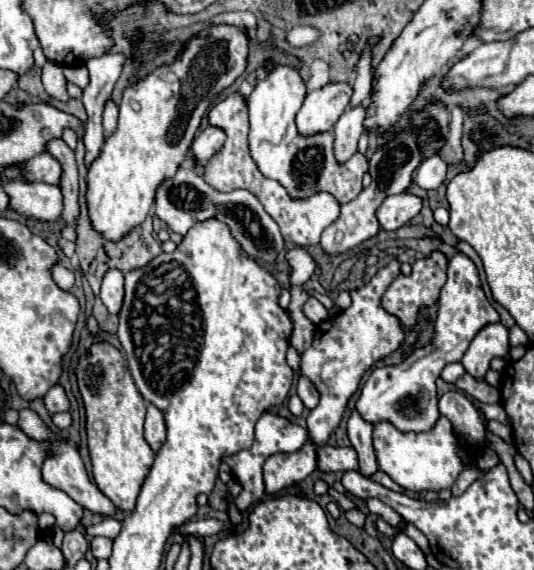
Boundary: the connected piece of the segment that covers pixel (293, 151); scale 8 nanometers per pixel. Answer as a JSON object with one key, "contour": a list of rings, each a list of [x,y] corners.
{"contour":[[[267,65],[269,77],[259,81],[255,91],[249,97],[249,153],[257,163],[257,169],[263,177],[275,179],[279,185],[287,189],[291,199],[309,199],[315,193],[331,193],[341,205],[355,199],[363,189],[363,175],[369,165],[365,155],[355,153],[347,163],[339,165],[333,157],[333,135],[311,135],[303,137],[295,129],[295,115],[307,95],[305,83],[297,69],[291,67],[271,67]]]}

